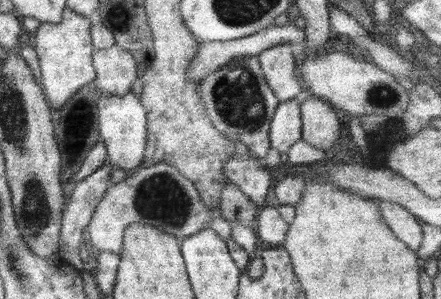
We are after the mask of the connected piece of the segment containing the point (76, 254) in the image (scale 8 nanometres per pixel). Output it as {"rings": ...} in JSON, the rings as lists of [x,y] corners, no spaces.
{"rings":[[[108,163],[90,178],[76,187],[72,202],[64,213],[64,232],[59,256],[70,261],[74,269],[84,269],[84,257],[80,253],[82,243],[88,242],[87,232],[100,203],[107,197],[118,168]]]}

